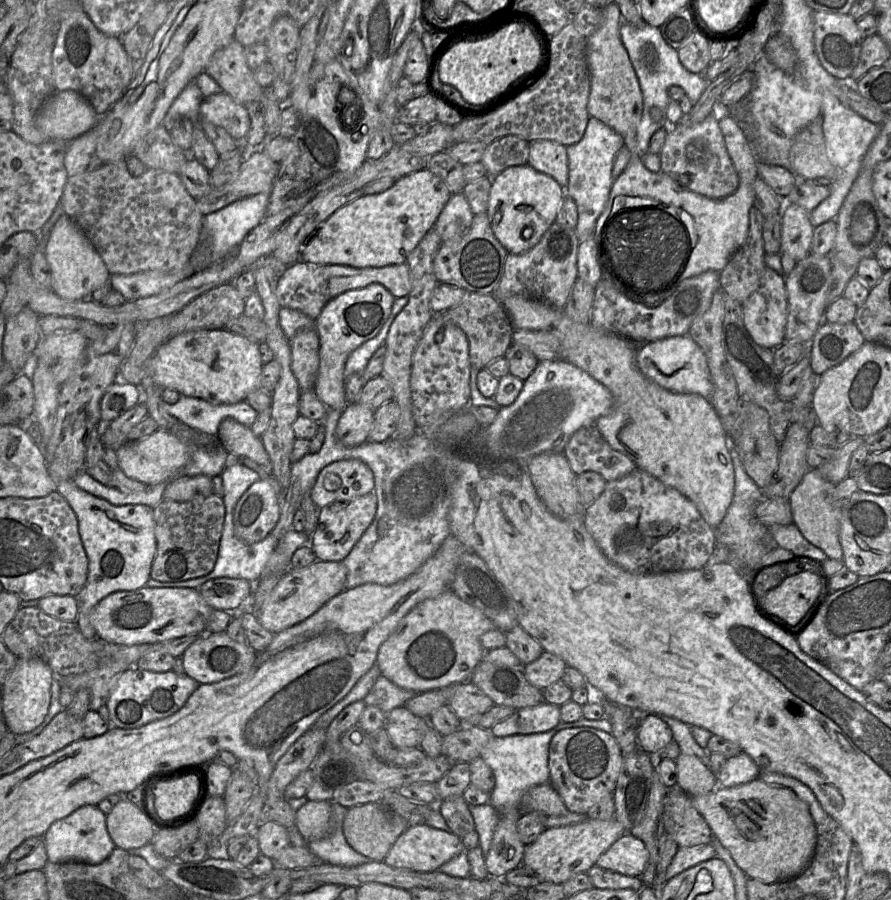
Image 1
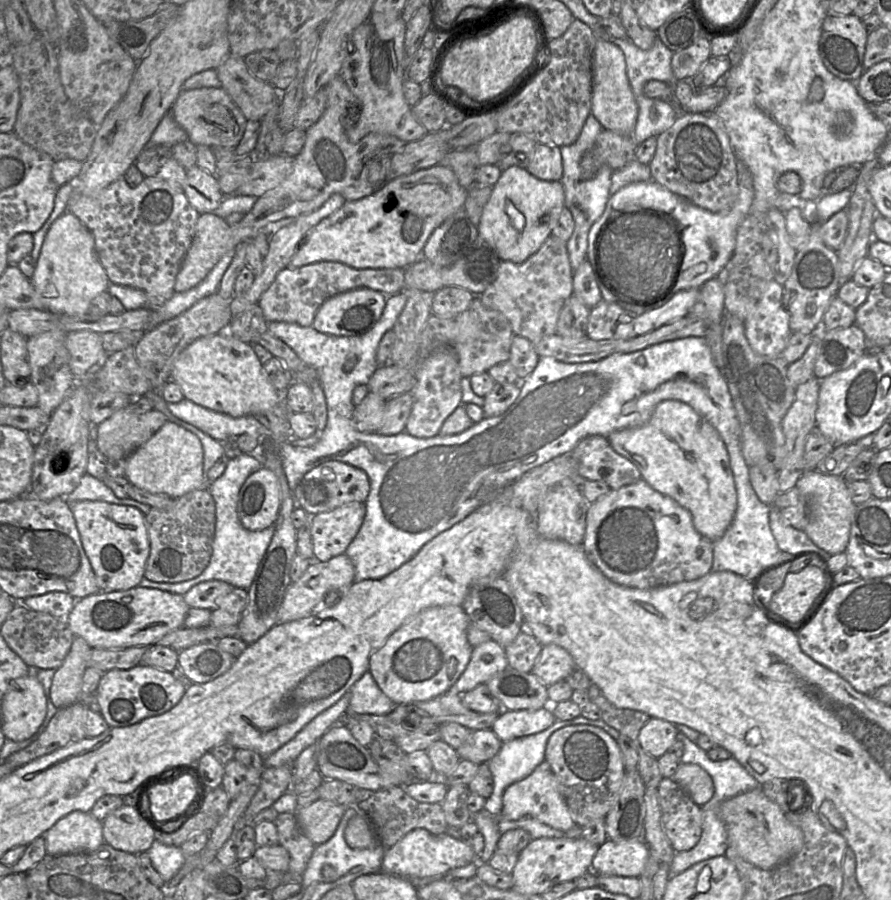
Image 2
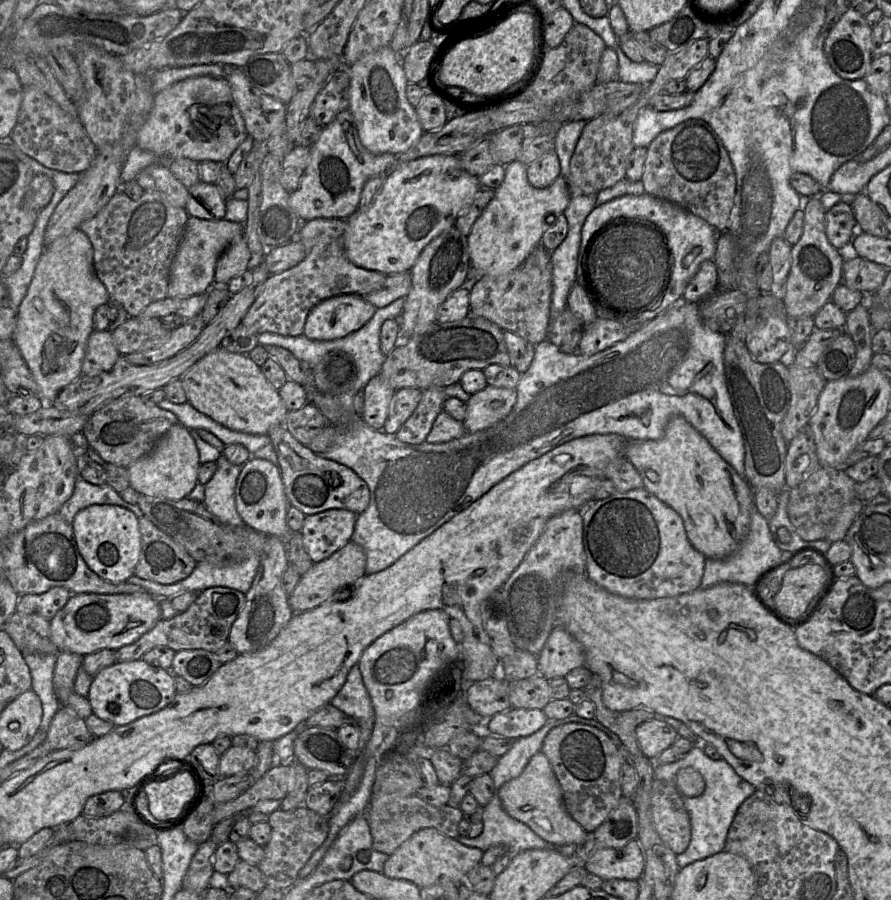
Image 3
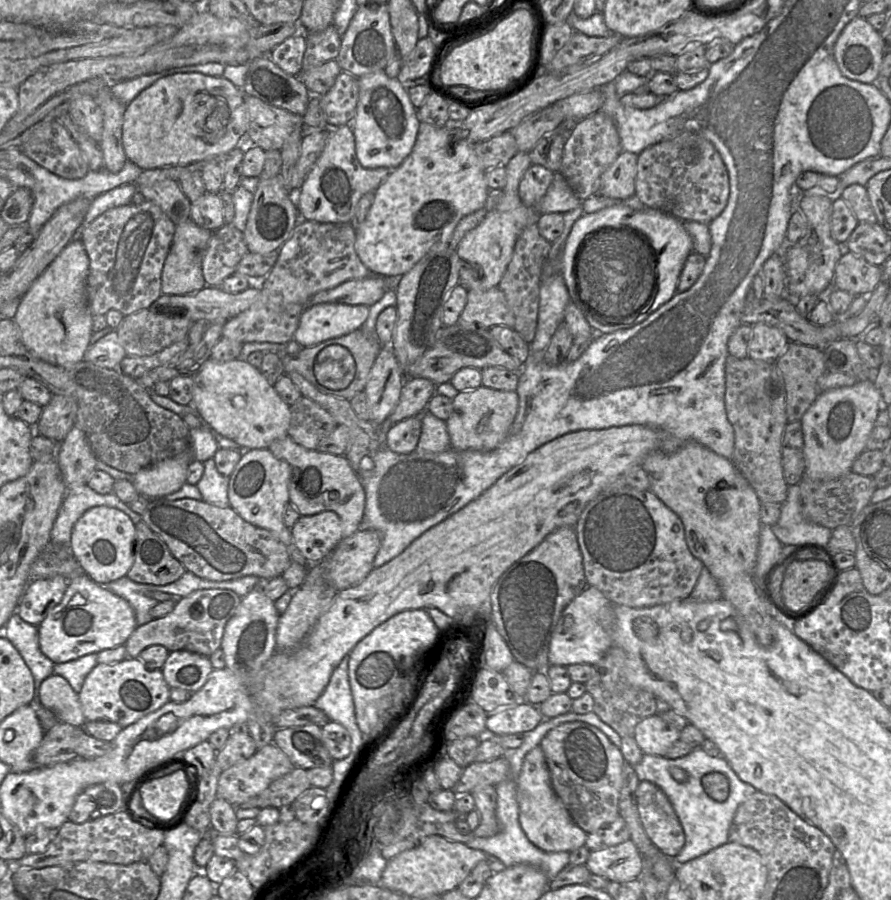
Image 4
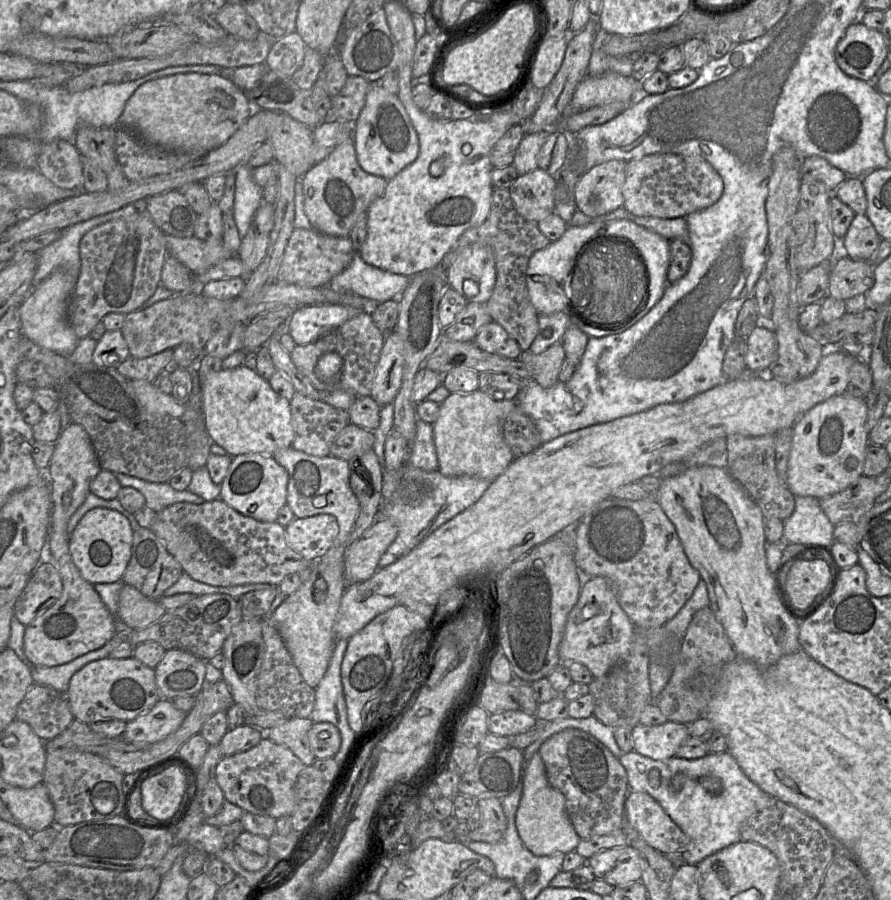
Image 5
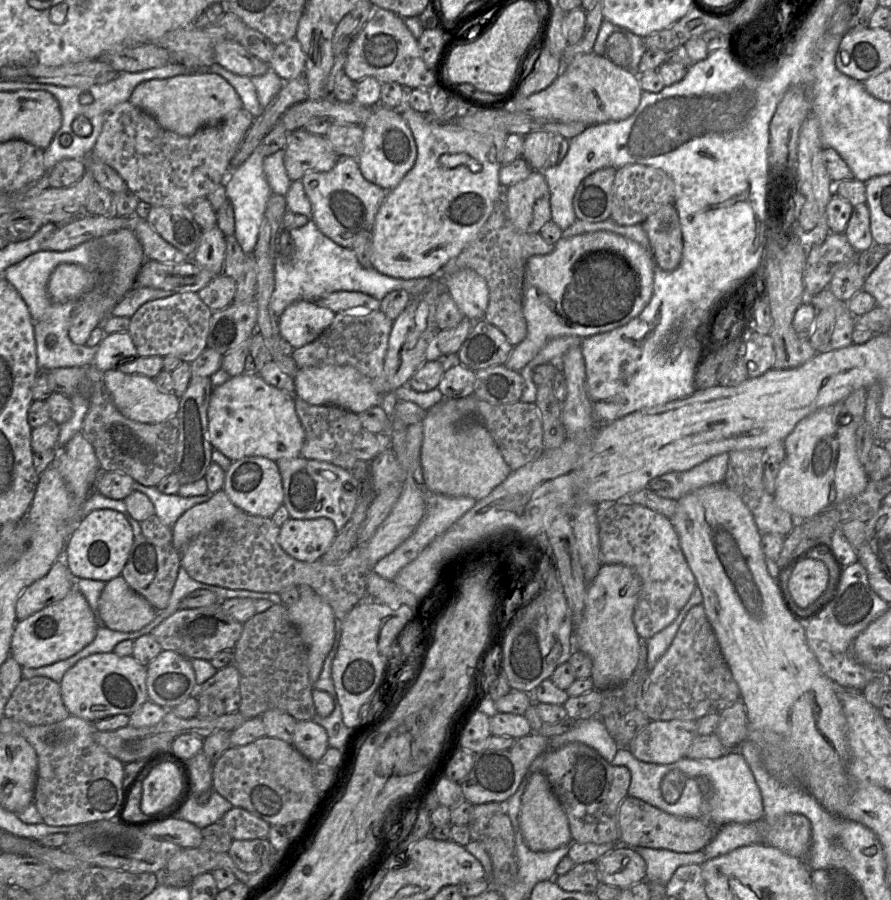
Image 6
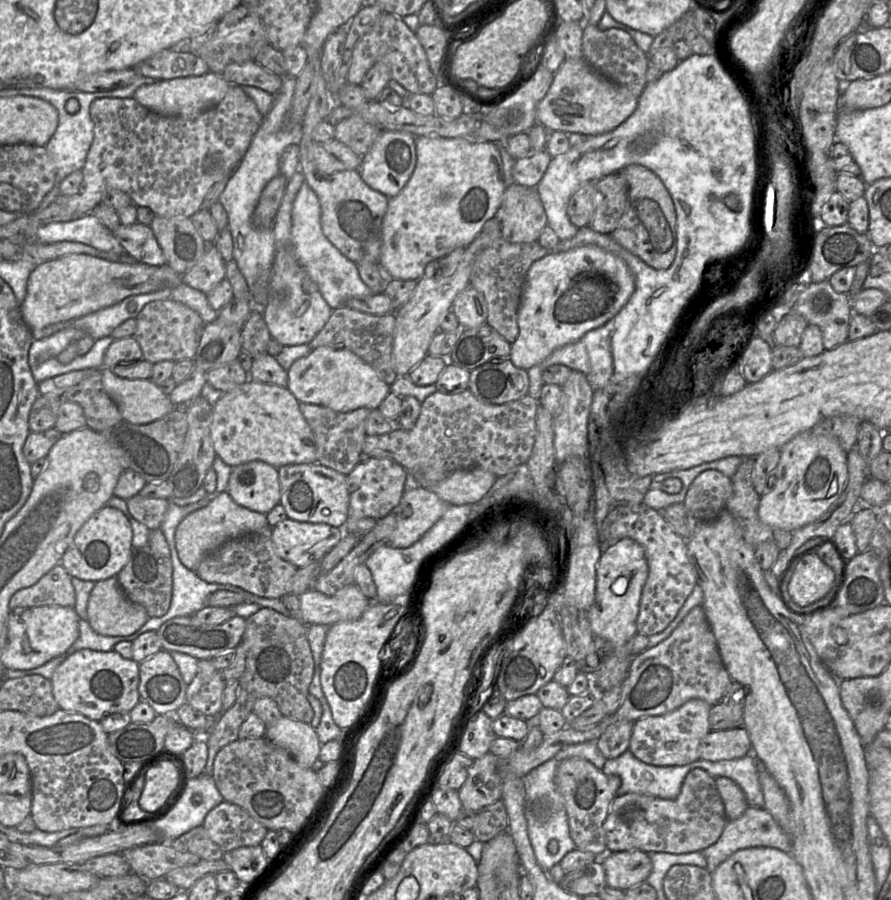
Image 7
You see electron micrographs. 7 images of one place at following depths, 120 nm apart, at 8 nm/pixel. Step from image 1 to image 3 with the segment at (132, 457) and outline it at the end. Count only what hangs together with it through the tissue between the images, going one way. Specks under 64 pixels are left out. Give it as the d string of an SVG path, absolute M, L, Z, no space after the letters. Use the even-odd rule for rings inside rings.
M177 423L159 439L148 455L127 469L130 486L140 495L180 500L186 498L198 483L200 465L199 451L193 437L186 427Z

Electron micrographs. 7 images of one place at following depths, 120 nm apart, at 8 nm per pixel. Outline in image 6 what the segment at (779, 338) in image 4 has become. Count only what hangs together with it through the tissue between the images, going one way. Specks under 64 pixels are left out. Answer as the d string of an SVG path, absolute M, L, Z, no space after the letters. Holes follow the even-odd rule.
M750 329L744 355L748 378L757 378L772 369L774 358L771 336L762 335Z

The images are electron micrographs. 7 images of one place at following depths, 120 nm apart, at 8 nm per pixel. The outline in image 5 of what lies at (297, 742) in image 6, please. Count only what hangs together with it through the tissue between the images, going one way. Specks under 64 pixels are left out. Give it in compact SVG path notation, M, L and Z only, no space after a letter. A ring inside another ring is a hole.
M330 722L313 723L308 732L308 741L316 759L332 758L340 748L341 734Z

